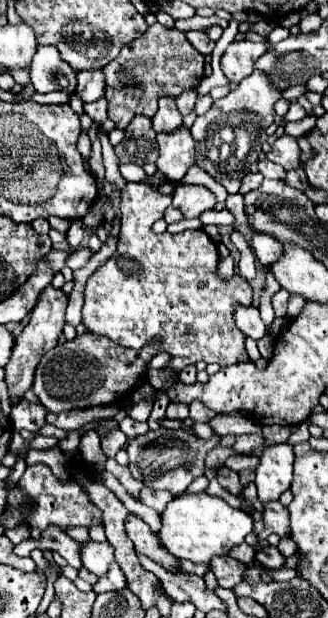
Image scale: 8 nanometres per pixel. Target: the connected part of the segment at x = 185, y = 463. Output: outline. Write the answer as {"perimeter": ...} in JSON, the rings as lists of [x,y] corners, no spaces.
{"perimeter":[[[157,429],[141,437],[127,439],[125,451],[129,455],[129,471],[137,481],[141,481],[151,489],[163,489],[175,495],[175,493],[185,493],[187,487],[193,483],[193,479],[203,475],[207,451],[211,451],[215,445],[219,445],[217,435],[203,441],[185,431]]]}

